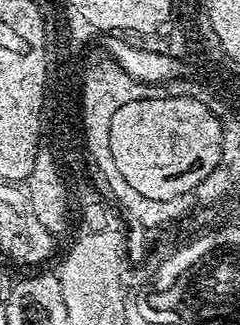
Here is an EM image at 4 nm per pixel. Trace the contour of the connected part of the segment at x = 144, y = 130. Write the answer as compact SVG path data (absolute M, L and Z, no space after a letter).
M166 97L134 100L114 112L110 149L114 163L135 191L144 190L144 196L152 194L150 200L170 200L180 192L199 187L204 182L200 174L205 179L213 175L208 166L216 170L221 165L216 150L223 152L224 130L221 119L208 106L199 97Z

